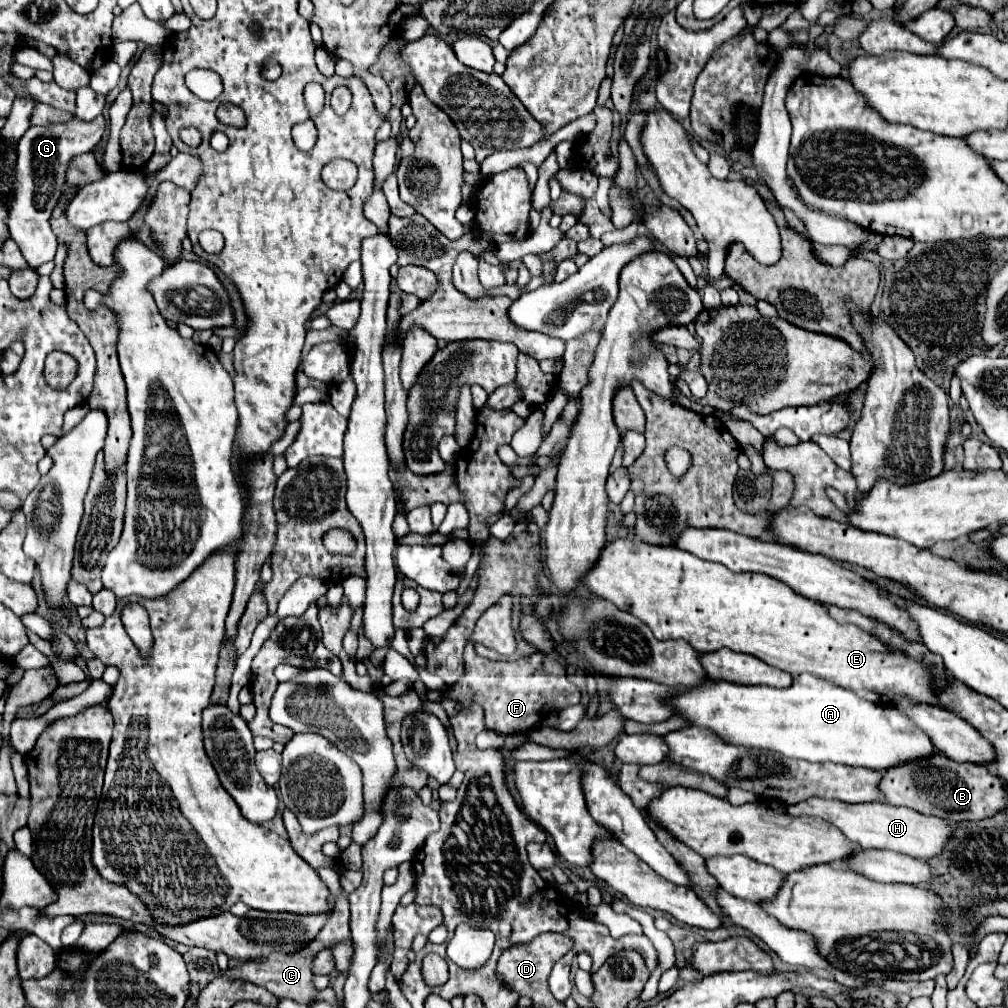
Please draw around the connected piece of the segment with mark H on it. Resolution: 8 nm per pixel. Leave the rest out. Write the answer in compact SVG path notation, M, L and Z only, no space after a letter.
M810 797L808 801L802 801L800 805L788 807L790 815L810 815L820 817L832 825L836 825L848 841L858 843L862 849L888 849L896 853L904 853L918 859L930 859L936 857L942 849L946 839L952 833L952 825L938 817L922 815L908 807L894 807L888 803L860 803L860 805L848 805L844 801L836 799L824 799L824 797Z

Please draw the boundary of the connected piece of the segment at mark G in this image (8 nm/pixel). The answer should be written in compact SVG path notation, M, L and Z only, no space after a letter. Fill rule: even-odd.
M96 117L94 121L78 121L74 119L76 133L68 133L68 121L66 123L52 123L44 127L30 127L20 143L18 143L18 159L16 159L16 171L14 171L14 187L10 193L10 235L18 243L26 263L30 267L38 267L46 261L52 261L56 255L56 235L50 229L50 213L56 205L56 201L62 195L62 187L66 183L66 171L72 163L72 159L80 153L92 151L106 129L106 119Z

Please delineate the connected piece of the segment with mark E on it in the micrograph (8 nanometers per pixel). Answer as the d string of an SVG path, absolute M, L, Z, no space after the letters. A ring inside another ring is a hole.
M626 537L606 543L596 565L588 569L582 581L594 595L612 601L622 611L628 611L644 621L658 639L684 639L700 653L728 647L738 653L754 655L794 677L800 673L812 673L828 679L834 685L852 689L858 697L868 701L890 701L892 697L908 695L920 703L940 705L932 693L932 683L928 681L930 673L920 661L906 657L900 651L890 651L880 639L876 641L876 637L856 625L838 625L820 603L796 595L782 581L764 573L734 573L720 563L698 559L696 555L674 545L660 549L658 545L648 545L640 539Z

